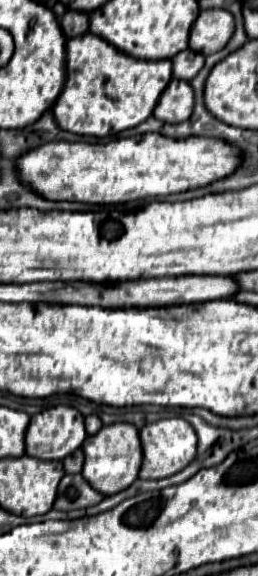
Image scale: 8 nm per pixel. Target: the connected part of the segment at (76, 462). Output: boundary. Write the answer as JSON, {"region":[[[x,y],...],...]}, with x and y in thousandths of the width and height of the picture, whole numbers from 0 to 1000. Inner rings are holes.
{"region":[[[302,780],[271,793],[248,797],[248,818],[256,821],[310,821],[326,811],[326,783]]]}

